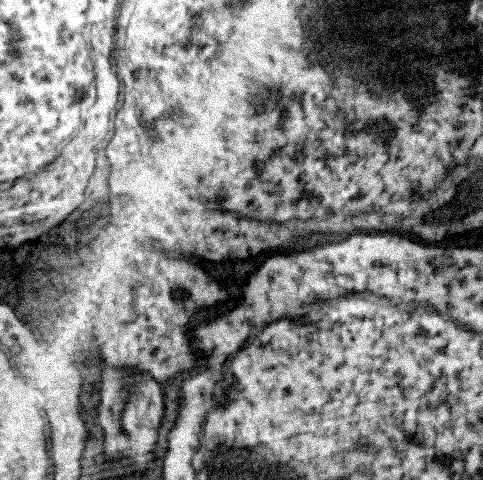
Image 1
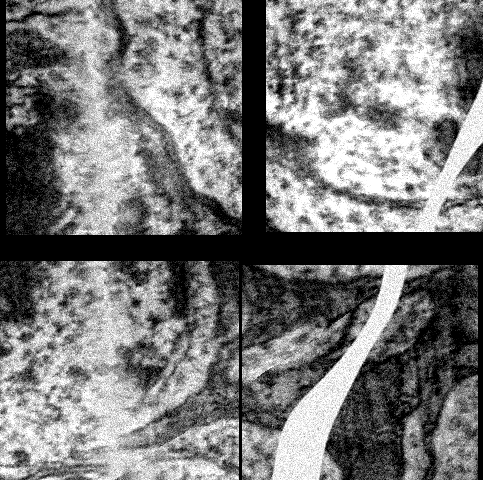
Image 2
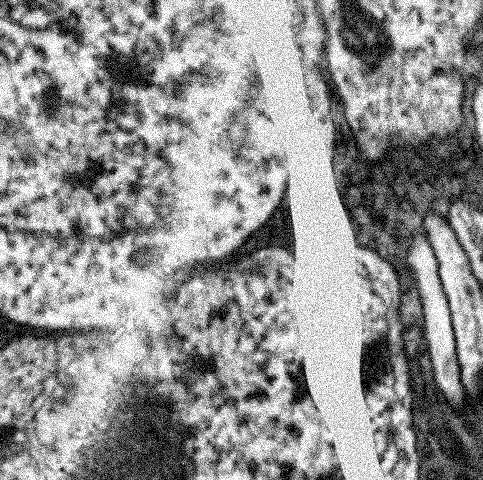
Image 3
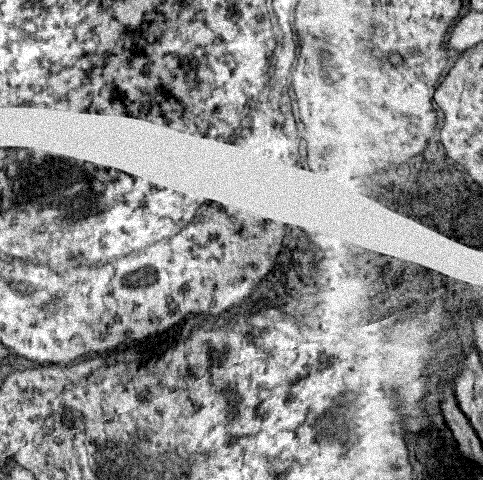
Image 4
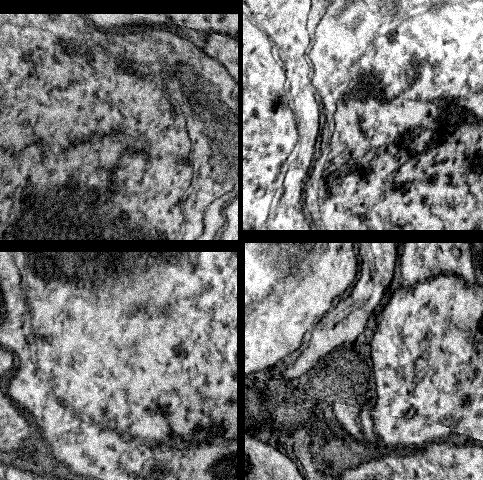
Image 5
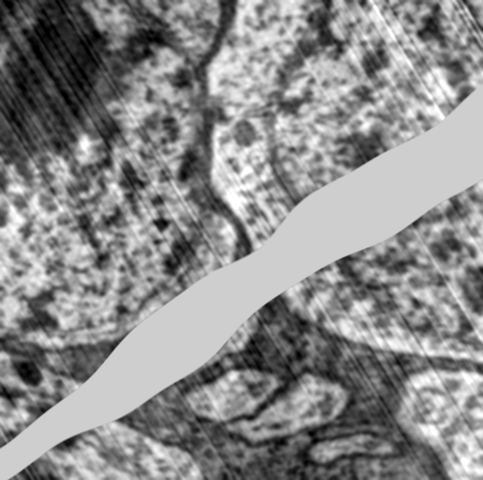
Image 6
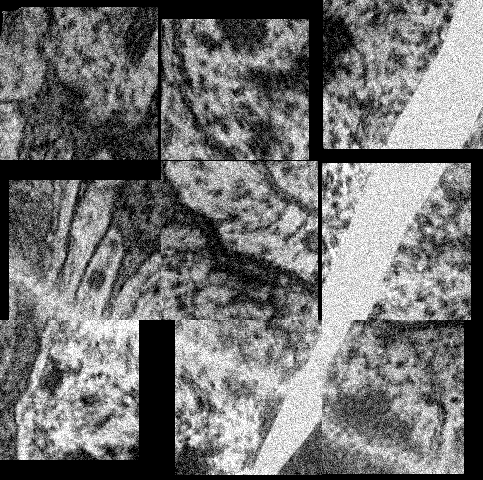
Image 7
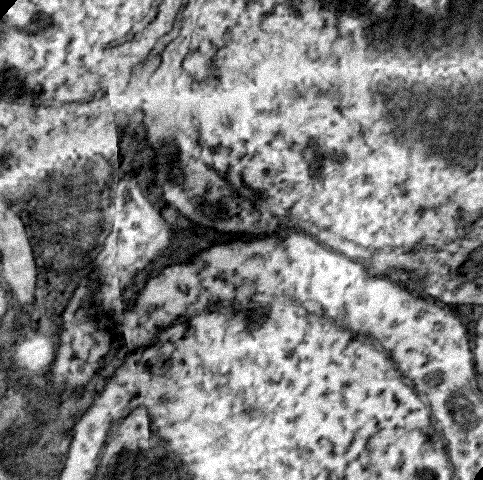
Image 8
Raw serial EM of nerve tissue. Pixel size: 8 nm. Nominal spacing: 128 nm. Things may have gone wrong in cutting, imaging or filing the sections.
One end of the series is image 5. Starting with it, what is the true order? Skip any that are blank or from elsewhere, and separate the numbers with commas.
5, 1, 8, 2, 6, 7, 3, 4

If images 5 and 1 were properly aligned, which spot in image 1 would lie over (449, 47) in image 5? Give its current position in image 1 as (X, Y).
(246, 165)

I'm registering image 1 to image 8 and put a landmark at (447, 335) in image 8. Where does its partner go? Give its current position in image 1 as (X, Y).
(477, 257)

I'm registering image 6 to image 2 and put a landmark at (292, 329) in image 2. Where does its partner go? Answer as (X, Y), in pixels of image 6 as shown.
(292, 358)

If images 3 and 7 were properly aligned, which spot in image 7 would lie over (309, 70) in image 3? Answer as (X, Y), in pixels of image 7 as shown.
(167, 98)

